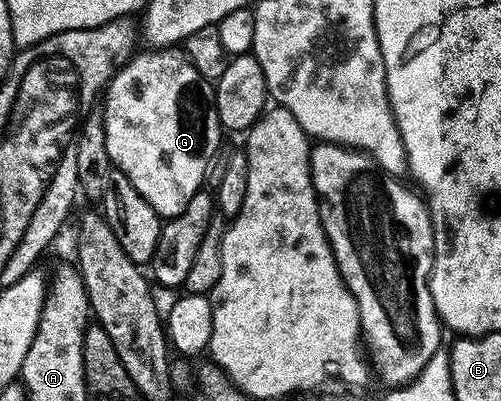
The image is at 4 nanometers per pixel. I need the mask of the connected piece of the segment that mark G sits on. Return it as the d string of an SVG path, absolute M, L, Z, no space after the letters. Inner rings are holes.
M175 46L147 50L133 54L112 76L103 92L106 153L110 153L113 168L121 171L130 185L134 185L134 189L138 189L138 193L146 197L161 220L167 221L178 217L178 213L182 213L182 209L190 205L190 197L194 197L194 193L205 186L204 174L220 147L222 128L216 108L213 80L202 77L187 54Z

